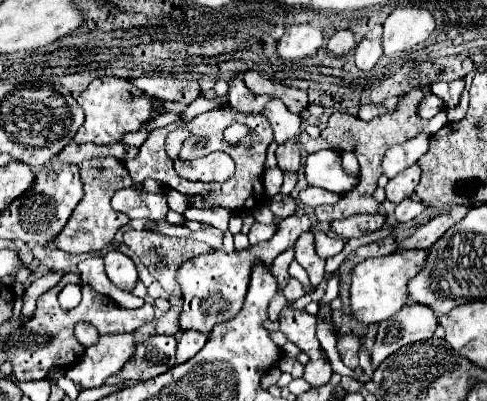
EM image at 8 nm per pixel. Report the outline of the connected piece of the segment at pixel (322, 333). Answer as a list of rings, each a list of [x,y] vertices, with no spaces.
[[[321,304],[319,306],[319,314],[317,314],[317,340],[319,340],[321,348],[327,352],[333,372],[337,372],[341,376],[355,376],[355,372],[351,368],[343,366],[343,362],[341,362],[337,350],[335,350],[337,336],[335,336],[333,324],[331,324],[331,306],[329,304]]]

